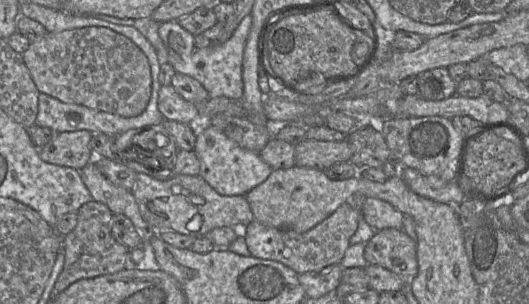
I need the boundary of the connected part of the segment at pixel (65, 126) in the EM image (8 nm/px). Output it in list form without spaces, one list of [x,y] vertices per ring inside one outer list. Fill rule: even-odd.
[[[159,79],[154,83],[152,88],[151,98],[144,110],[138,116],[125,118],[117,114],[107,113],[101,110],[94,110],[79,104],[64,103],[57,98],[49,96],[44,93],[39,93],[38,96],[38,114],[35,120],[35,125],[45,128],[50,128],[55,132],[74,132],[80,130],[87,130],[93,134],[105,134],[115,137],[130,129],[141,129],[152,125],[162,124],[164,117],[158,109],[158,96],[161,84]]]

